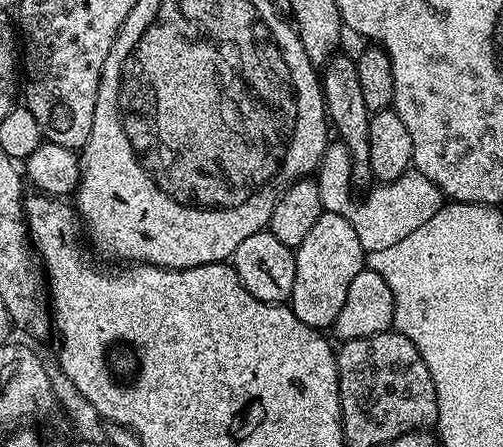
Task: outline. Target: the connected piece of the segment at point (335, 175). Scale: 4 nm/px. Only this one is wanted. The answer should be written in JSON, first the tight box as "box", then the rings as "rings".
{"box":[317,141,446,253],"rings":[[[331,141],[318,165],[317,191],[320,192],[322,209],[327,214],[344,216],[356,230],[361,248],[365,253],[379,251],[404,240],[408,233],[420,228],[425,221],[436,216],[445,205],[446,198],[436,184],[422,173],[409,170],[392,182],[381,183],[370,191],[364,200],[356,200],[354,181],[351,176],[351,154],[343,142]]]}

